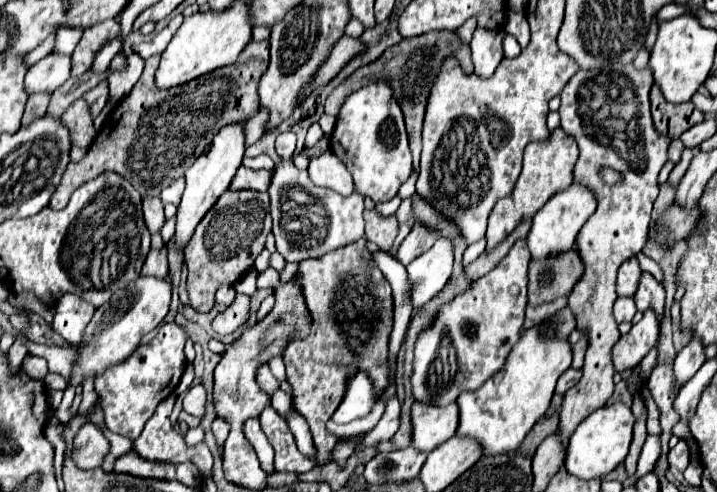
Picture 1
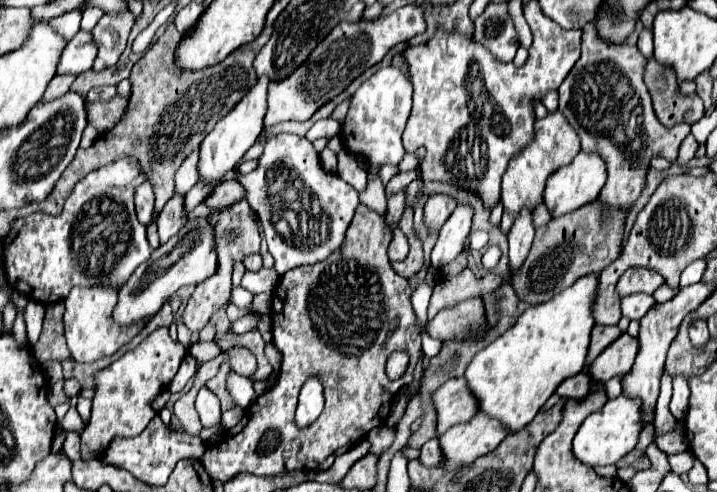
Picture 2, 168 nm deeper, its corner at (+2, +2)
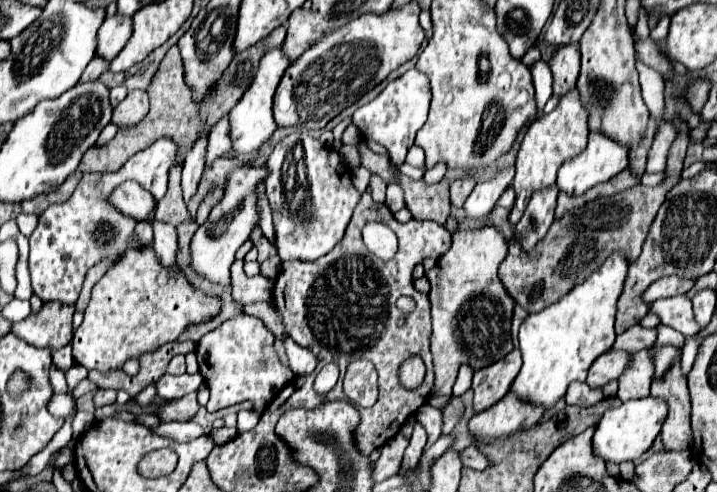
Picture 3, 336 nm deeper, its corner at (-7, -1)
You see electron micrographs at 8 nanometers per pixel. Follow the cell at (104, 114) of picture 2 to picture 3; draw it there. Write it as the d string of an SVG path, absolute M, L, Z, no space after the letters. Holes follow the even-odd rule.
M130 91L126 99L114 107L112 113L112 123L118 125L120 129L132 127L138 121L142 121L148 113L148 93L146 91Z

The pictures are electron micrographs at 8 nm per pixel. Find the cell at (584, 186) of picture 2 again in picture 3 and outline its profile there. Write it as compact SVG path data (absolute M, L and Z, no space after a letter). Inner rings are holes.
M590 133L588 137L588 147L574 159L568 159L560 171L558 171L558 179L556 185L562 193L568 195L584 195L588 189L592 189L598 183L606 183L612 177L616 177L620 171L624 171L628 167L628 151L622 149L622 145L618 145L616 141L608 139L602 133Z

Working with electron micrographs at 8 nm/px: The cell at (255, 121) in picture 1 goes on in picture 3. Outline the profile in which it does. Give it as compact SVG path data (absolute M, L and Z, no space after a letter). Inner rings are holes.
M416 3L386 11L384 15L366 13L340 31L320 39L286 69L278 85L274 97L274 119L278 127L306 125L308 129L324 129L326 123L342 111L342 101L344 109L350 107L358 99L358 93L362 97L384 81L390 71L412 59L424 41L424 29L418 23L418 15L420 9Z

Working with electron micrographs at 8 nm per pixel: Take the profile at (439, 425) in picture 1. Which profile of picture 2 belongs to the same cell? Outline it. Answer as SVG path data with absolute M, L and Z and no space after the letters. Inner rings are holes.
M451 378L435 394L433 402L437 408L437 432L439 436L455 424L467 422L477 414L477 400L469 392L465 378Z

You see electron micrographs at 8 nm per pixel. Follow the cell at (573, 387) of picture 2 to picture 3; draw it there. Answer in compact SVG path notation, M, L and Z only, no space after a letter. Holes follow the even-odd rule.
M572 383L566 393L566 403L568 405L578 405L578 407L590 407L598 401L602 401L602 389L592 389L588 383Z

